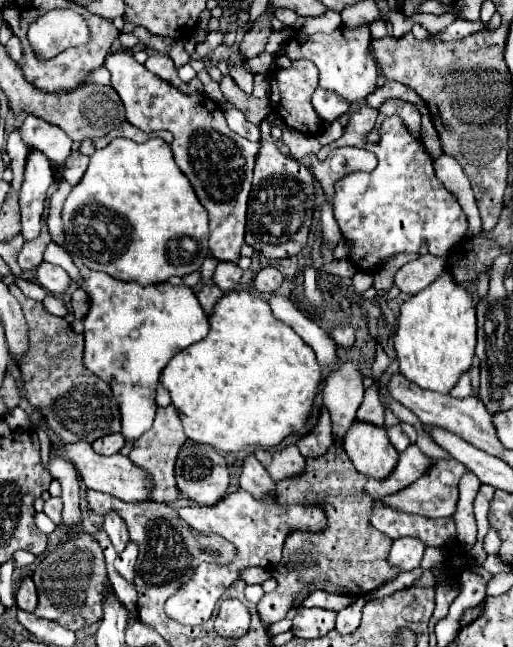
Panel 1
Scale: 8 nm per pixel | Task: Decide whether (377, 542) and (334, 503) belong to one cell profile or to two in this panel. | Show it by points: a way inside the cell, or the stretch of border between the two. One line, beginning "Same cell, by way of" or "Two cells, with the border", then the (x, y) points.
Same cell, by way of (340, 509)

